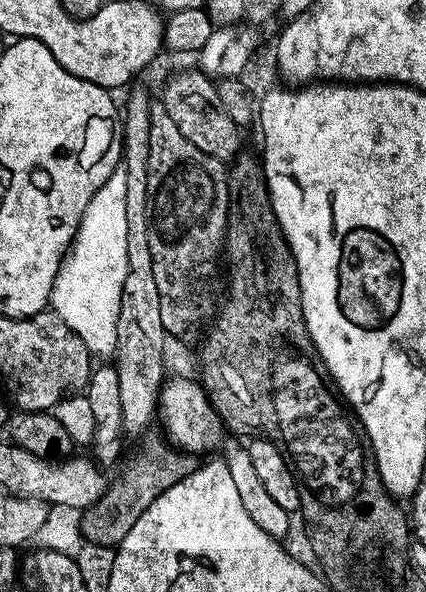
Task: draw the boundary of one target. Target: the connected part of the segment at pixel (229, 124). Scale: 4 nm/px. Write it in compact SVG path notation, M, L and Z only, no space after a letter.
M192 68L173 75L163 90L161 105L165 112L169 112L169 120L181 128L181 136L185 136L189 144L201 148L206 155L222 162L231 162L242 151L241 128L226 111L225 104L222 104L216 83L202 70Z

